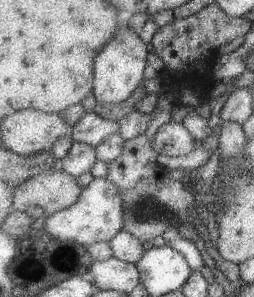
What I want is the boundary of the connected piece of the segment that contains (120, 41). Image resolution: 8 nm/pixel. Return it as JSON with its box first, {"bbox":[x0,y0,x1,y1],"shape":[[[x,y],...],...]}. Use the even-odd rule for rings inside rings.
{"bbox":[93,25,151,104],"shape":[[[119,25],[113,40],[95,58],[93,97],[98,103],[119,104],[127,100],[139,88],[141,82],[145,82],[143,72],[151,47],[141,40],[139,32],[141,28],[135,30],[127,25]]]}

